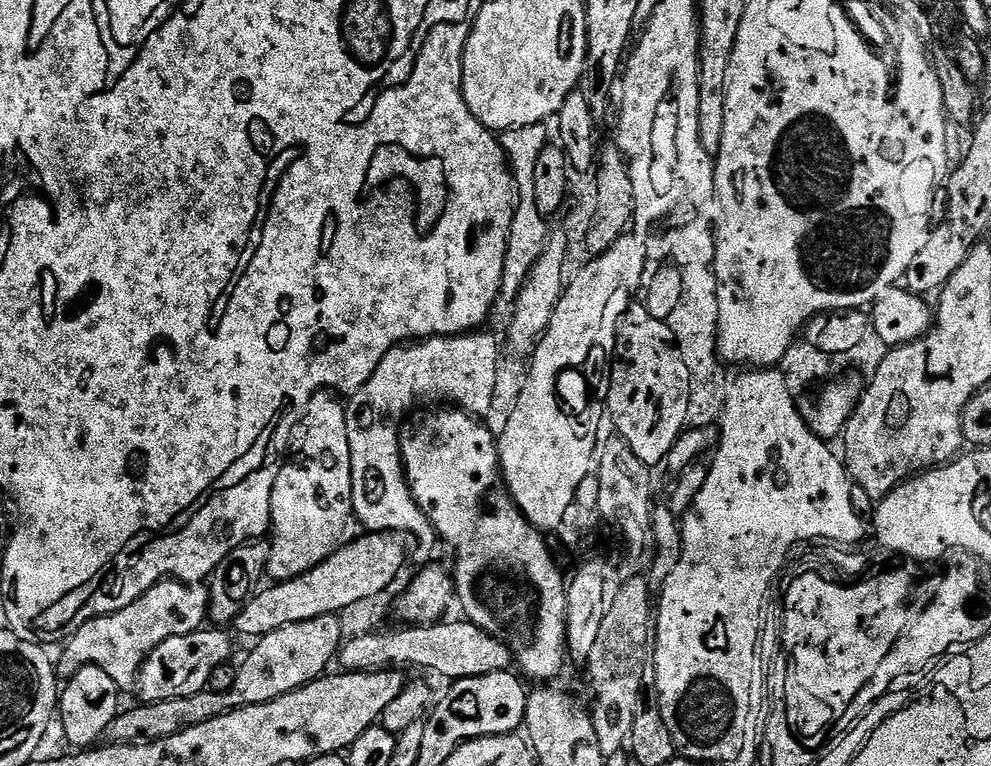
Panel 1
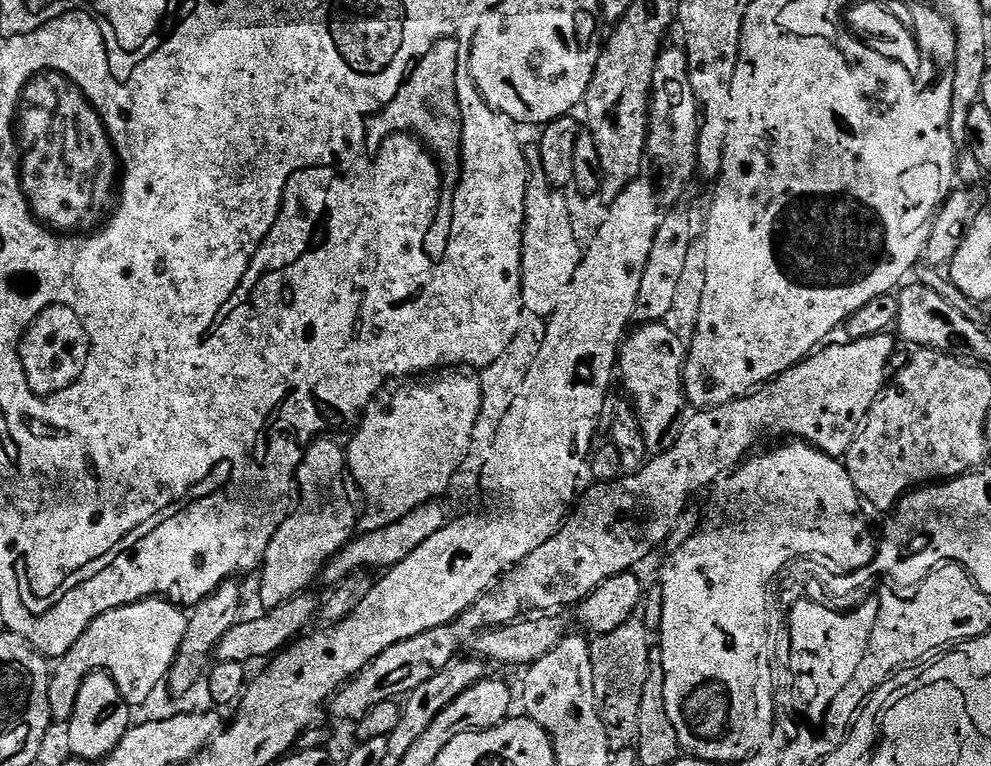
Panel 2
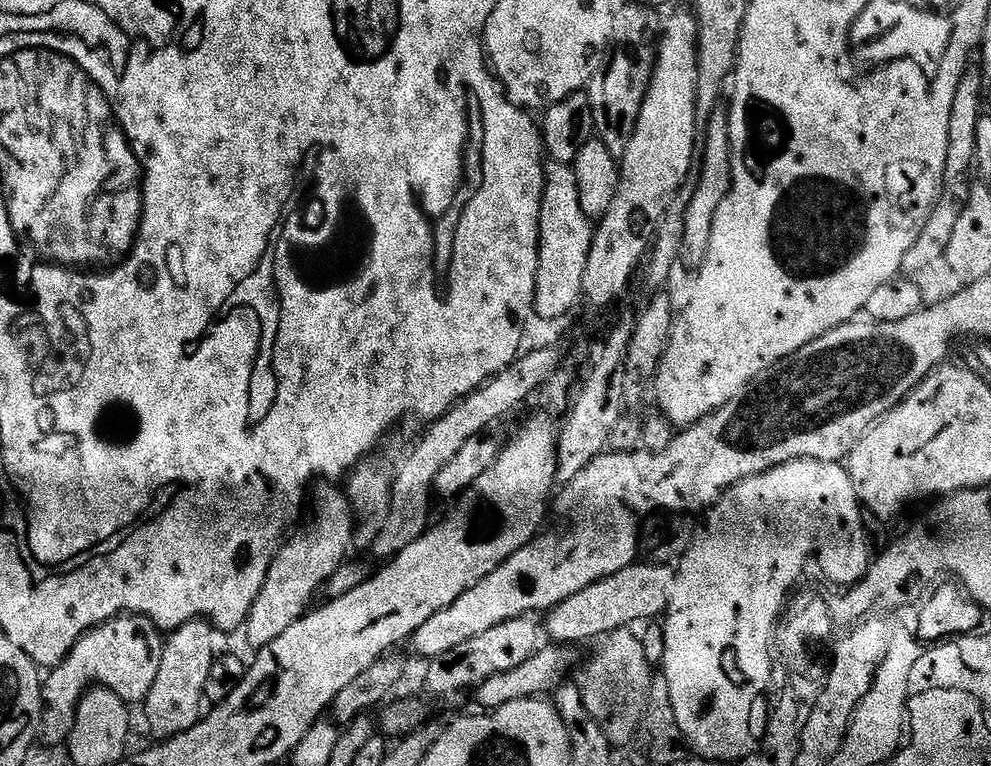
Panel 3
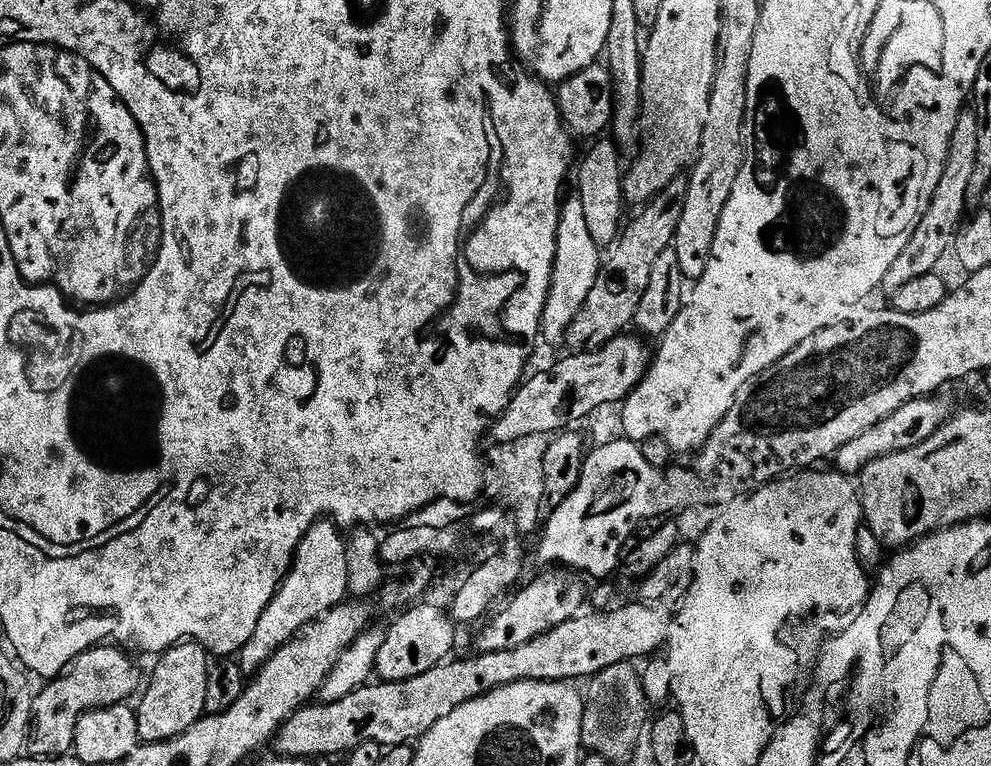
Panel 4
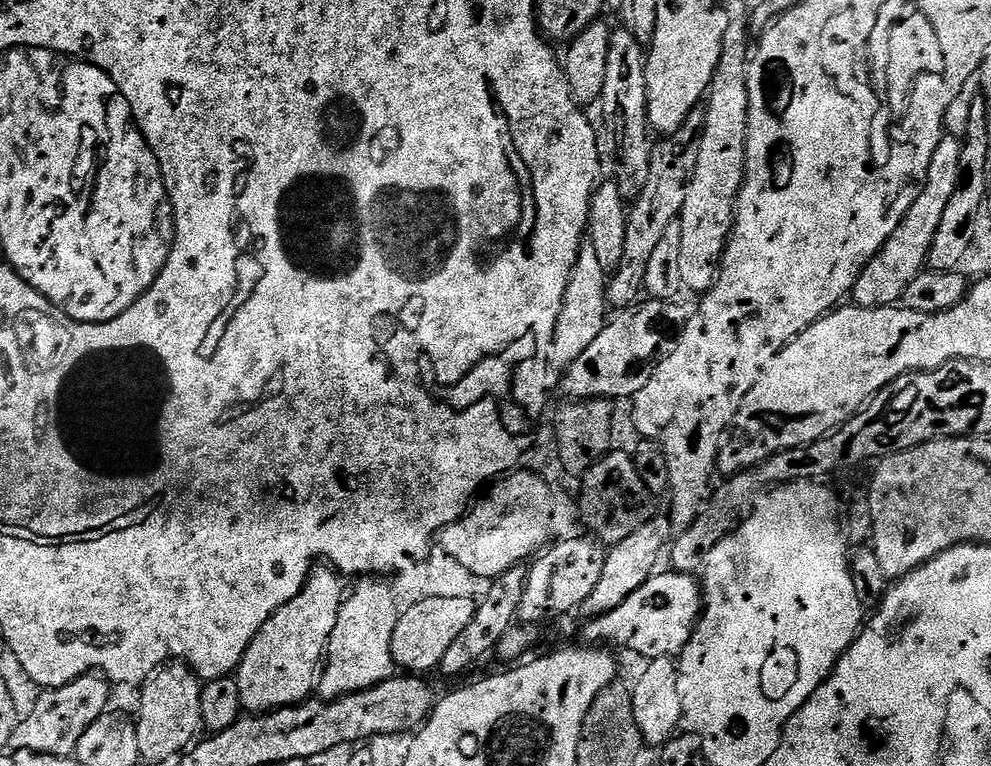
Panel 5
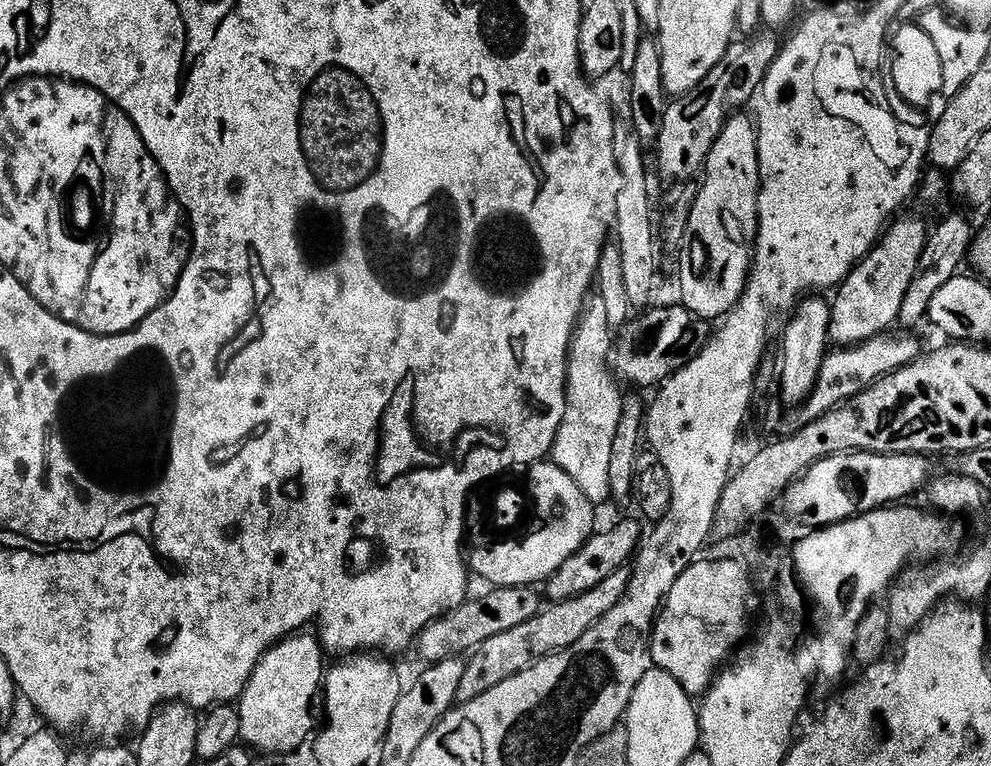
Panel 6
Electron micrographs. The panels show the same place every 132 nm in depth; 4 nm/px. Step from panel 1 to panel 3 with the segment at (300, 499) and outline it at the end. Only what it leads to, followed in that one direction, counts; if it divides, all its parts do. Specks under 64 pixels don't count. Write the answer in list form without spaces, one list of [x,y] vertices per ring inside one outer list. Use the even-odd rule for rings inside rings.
[[[320,482],[311,489],[310,508],[312,504],[312,517],[309,518],[308,525],[297,536],[295,534],[289,535],[280,545],[280,551],[273,558],[270,570],[266,574],[266,582],[250,610],[247,620],[242,625],[242,633],[244,632],[252,650],[266,647],[274,638],[278,638],[278,634],[290,630],[290,626],[294,626],[294,622],[301,620],[313,607],[314,601],[312,599],[315,598],[316,592],[318,596],[324,583],[330,578],[330,574],[334,574],[334,570],[338,570],[341,564],[345,563],[346,557],[349,555],[349,553],[347,554],[348,548],[353,547],[354,517],[352,515],[352,503],[348,500],[347,495],[341,489],[339,492],[336,487],[337,485],[332,482]]]

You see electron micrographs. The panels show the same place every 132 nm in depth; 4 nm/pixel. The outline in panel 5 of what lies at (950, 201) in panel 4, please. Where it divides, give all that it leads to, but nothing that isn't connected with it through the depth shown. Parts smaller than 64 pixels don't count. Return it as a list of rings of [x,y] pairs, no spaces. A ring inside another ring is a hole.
[[[945,134],[941,138],[914,206],[908,211],[898,230],[890,234],[880,253],[862,270],[851,290],[851,299],[856,299],[853,301],[859,307],[886,308],[903,301],[906,286],[910,286],[910,282],[914,282],[914,278],[918,278],[918,274],[925,271],[930,246],[934,246],[934,236],[941,225],[942,214],[959,186],[963,148],[959,136]]]

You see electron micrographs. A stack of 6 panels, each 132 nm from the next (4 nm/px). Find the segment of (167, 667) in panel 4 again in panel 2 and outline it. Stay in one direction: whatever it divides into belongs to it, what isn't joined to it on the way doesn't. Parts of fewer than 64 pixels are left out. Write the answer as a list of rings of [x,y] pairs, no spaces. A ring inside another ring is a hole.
[[[235,579],[223,580],[205,600],[200,600],[191,609],[186,634],[182,638],[176,661],[172,664],[166,681],[176,693],[189,690],[190,686],[206,676],[210,661],[213,659],[216,648],[222,642],[222,638],[238,623],[238,617],[241,615],[239,614],[240,588],[236,583]]]

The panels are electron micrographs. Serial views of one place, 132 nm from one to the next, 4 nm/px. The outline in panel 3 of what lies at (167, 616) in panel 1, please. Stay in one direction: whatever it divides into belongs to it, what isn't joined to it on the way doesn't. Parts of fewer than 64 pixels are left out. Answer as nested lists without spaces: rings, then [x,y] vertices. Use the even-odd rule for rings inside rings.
[[[131,614],[115,616],[113,620],[108,620],[105,624],[85,632],[84,637],[68,651],[68,657],[47,673],[42,684],[42,738],[44,734],[44,740],[48,746],[63,745],[72,735],[72,721],[76,718],[76,708],[84,693],[93,686],[110,689],[114,694],[121,696],[124,703],[129,706],[135,706],[136,703],[139,705],[147,700],[150,686],[154,686],[154,678],[158,675],[161,647],[161,629],[145,616]]]

